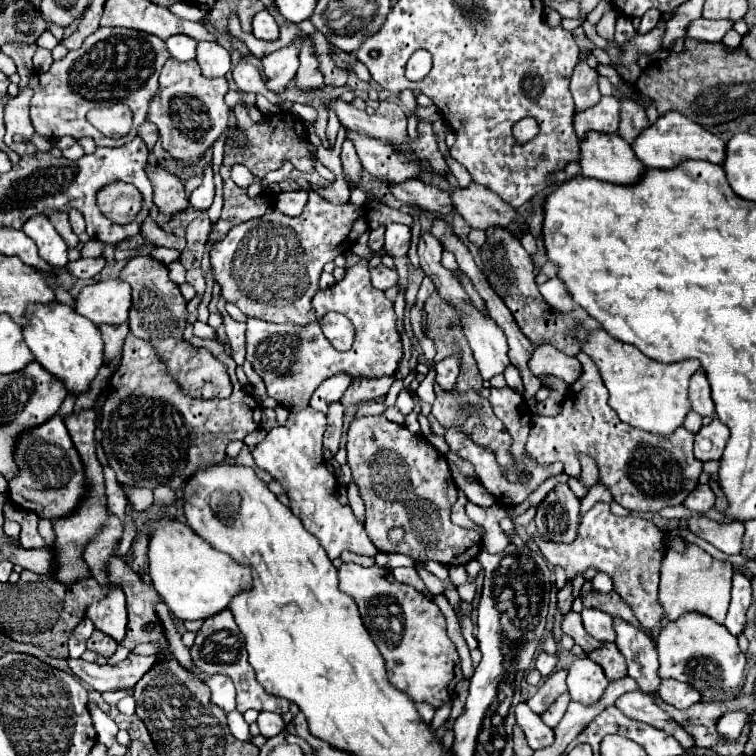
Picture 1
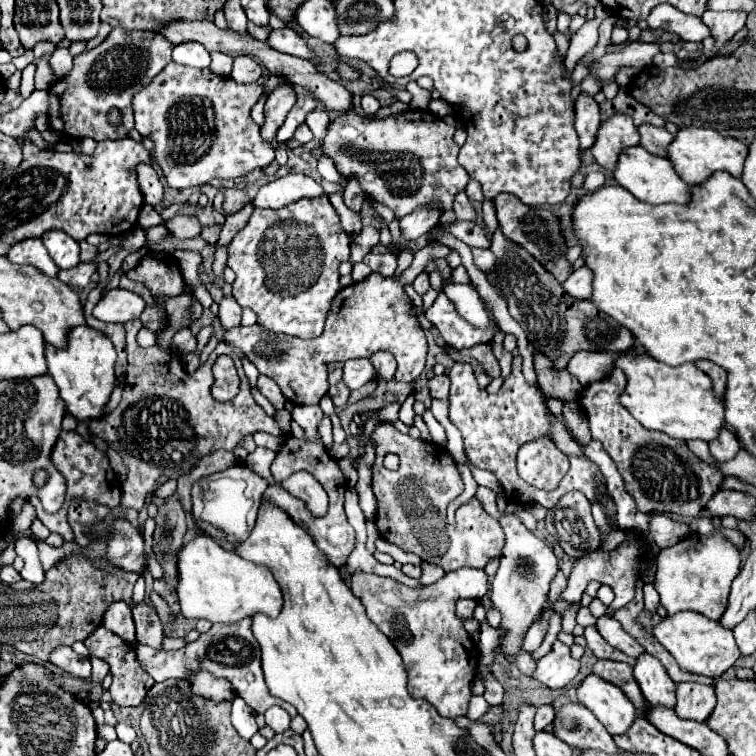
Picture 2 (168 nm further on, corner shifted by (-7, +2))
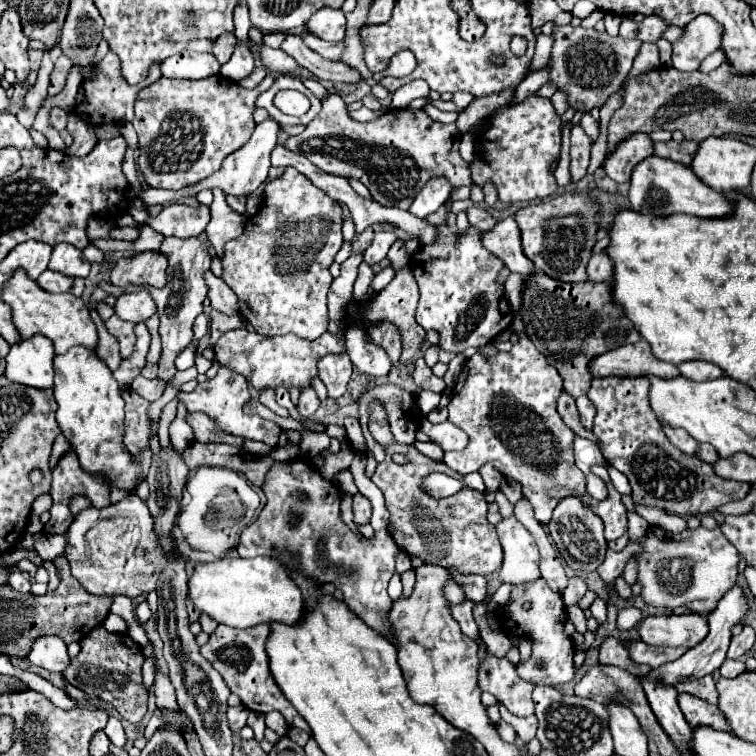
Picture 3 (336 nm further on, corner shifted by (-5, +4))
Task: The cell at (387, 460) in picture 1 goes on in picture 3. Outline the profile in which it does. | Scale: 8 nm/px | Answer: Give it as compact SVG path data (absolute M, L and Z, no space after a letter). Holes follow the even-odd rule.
M375 402L369 410L369 430L373 438L384 447L386 458L377 464L373 482L383 490L387 510L391 514L389 532L397 546L411 556L419 556L429 564L457 568L463 574L481 574L487 576L501 568L503 550L495 532L495 526L487 522L487 500L481 492L461 488L459 494L443 500L433 500L421 490L421 482L431 472L449 472L453 478L463 480L461 474L453 472L445 462L435 462L423 456L414 445L397 444L390 431L386 411L380 402ZM395 452L407 454L409 464L397 466L391 456Z

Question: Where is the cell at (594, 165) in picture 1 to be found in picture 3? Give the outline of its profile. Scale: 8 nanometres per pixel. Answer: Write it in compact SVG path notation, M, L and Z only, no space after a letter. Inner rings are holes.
M649 156L631 176L629 202L635 212L651 214L651 216L669 216L669 214L693 214L697 218L725 218L733 212L733 200L727 194L715 192L705 186L689 166L677 164L673 160L665 160L659 156Z

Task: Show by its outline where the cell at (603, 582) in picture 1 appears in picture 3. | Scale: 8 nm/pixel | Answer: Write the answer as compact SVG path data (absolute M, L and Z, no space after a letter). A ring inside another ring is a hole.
M597 598L597 600L593 602L593 606L591 606L591 616L597 620L599 626L605 622L605 618L607 618L607 604L603 604L601 598Z

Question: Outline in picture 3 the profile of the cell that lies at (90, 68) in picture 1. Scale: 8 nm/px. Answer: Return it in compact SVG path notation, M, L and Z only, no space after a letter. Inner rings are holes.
M109 52L99 64L97 64L97 76L93 80L85 80L79 88L77 94L77 106L75 106L75 114L81 118L87 118L87 124L99 126L99 124L119 124L119 122L131 122L133 120L133 104L137 100L137 92L143 90L145 86L157 82L157 78L161 78L159 72L159 64L151 66L149 76L137 84L137 86L129 86L125 82L125 78L121 76L121 64L117 54Z

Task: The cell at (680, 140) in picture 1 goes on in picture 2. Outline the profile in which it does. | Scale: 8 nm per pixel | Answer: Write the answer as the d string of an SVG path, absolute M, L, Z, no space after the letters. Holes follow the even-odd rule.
M697 126L679 128L673 142L667 148L669 162L673 164L679 178L687 184L701 184L715 170L725 170L731 176L741 176L745 156L747 156L747 146L743 142L729 136L721 136L711 128L697 128Z

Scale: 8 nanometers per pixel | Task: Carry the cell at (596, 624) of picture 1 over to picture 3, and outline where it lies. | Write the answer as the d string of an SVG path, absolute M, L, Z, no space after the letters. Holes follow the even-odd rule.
M625 642L625 648L629 650L631 658L637 664L649 664L651 668L663 666L665 662L677 660L687 648L659 648L659 646L645 646L645 642Z

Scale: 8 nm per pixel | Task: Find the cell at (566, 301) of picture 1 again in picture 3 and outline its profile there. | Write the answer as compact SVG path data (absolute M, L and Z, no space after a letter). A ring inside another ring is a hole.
M599 252L599 254L593 254L589 266L587 266L587 274L589 274L589 280L613 280L613 260L609 258L609 254Z

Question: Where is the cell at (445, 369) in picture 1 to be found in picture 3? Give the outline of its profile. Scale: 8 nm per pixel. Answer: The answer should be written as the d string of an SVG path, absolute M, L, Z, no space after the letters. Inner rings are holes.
M525 330L519 334L519 342L513 344L513 348L509 352L497 352L489 360L485 360L481 354L471 356L465 362L465 366L455 382L453 396L447 406L448 421L459 426L469 436L469 444L461 451L445 452L443 461L449 468L457 470L459 474L477 472L485 462L491 462L501 474L521 482L523 496L533 506L535 506L535 488L545 494L551 508L555 508L557 502L561 502L561 498L567 498L567 496L589 498L587 506L603 520L607 540L617 540L627 530L627 510L621 504L621 494L611 484L611 478L609 478L609 472L605 466L593 466L591 472L605 480L605 484L609 488L609 498L603 502L597 502L587 494L585 474L575 466L575 460L573 460L575 432L569 430L569 426L565 426L561 416L557 414L557 394L561 394L561 388L563 388L563 380L561 380L559 372L533 346L533 342L529 342L529 336L525 334Z

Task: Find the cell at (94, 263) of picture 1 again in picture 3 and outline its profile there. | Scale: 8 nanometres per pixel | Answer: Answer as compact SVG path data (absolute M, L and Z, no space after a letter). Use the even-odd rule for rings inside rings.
M45 270L45 272L37 278L37 284L39 284L45 292L59 294L59 292L69 292L69 288L73 286L73 278L65 278L63 274L57 274L57 272L53 272L53 270Z

